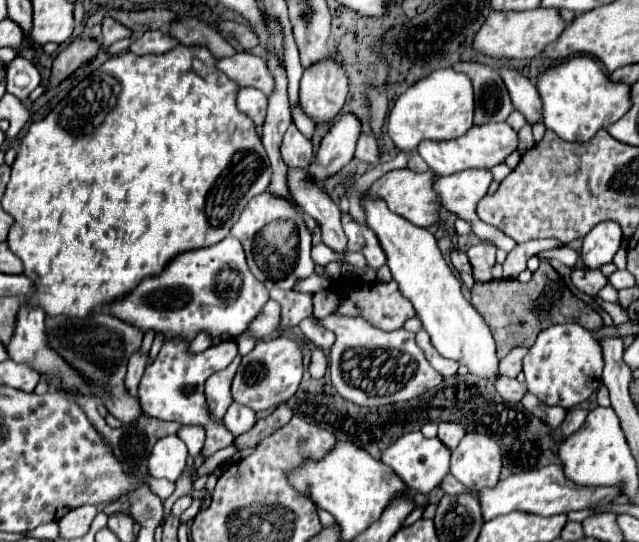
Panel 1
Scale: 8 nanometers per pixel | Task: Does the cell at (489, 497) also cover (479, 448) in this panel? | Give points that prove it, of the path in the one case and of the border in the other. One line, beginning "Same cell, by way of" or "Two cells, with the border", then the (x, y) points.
Two cells, with the border (477, 494), (479, 494), (480, 490), (483, 490), (484, 488), (493, 488), (494, 486), (496, 486), (499, 480)

